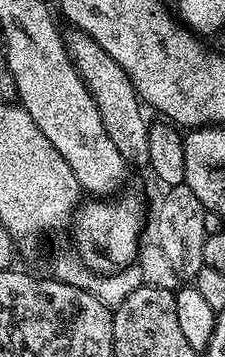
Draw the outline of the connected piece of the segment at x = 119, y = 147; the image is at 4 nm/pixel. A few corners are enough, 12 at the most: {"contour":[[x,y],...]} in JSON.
{"contour":[[87,33],[64,40],[127,166],[149,166],[148,131],[126,72]]}

